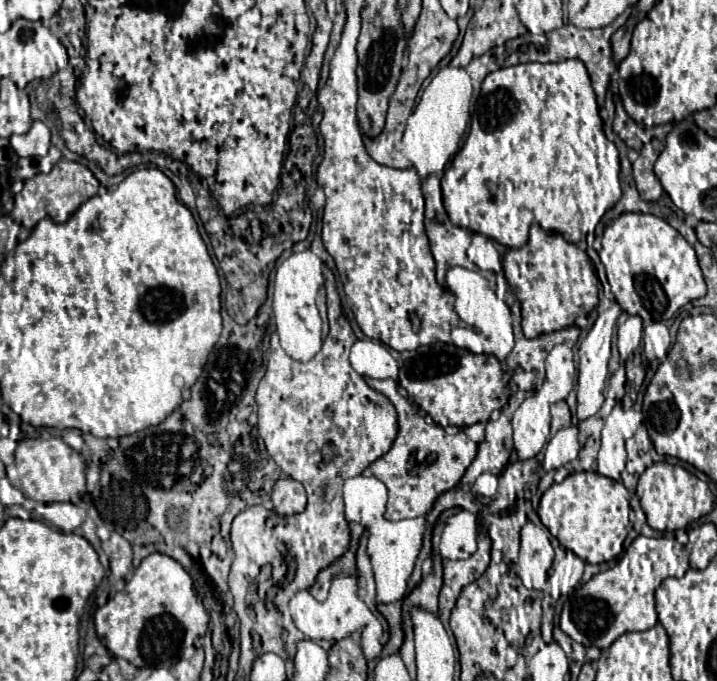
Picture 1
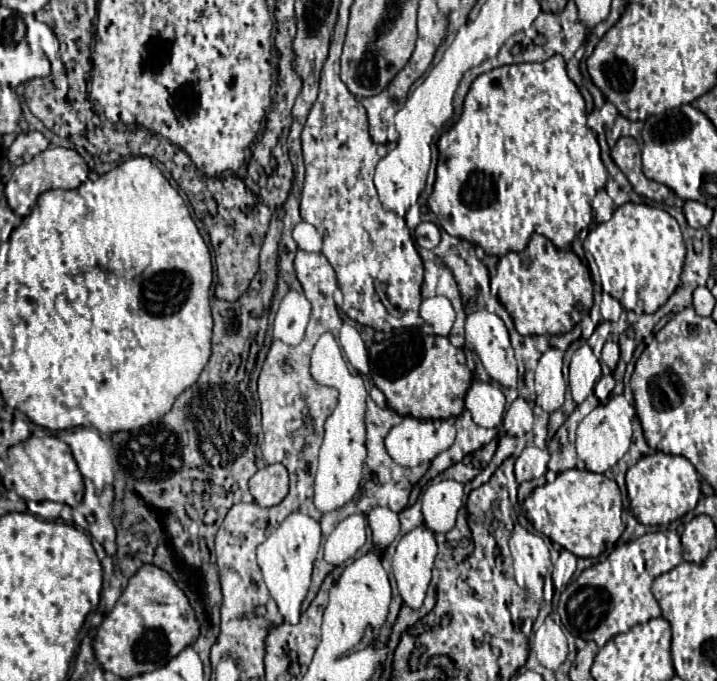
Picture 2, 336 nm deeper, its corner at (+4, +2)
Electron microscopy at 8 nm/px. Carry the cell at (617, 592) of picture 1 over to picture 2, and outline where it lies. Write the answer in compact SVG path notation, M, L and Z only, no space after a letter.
M673 530L647 533L632 542L616 546L604 562L586 568L566 586L558 604L562 624L570 634L604 646L616 634L628 632L636 624L658 618L660 606L652 596L650 586L660 574L672 570L682 561L681 538Z

